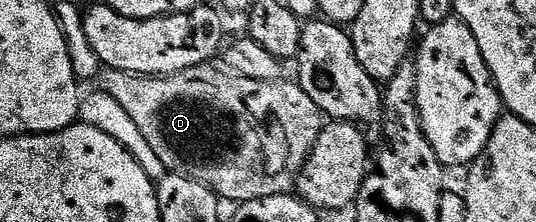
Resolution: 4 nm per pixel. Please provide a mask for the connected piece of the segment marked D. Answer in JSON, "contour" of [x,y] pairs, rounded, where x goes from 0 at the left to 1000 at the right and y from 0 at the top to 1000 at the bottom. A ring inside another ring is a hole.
{"contour":[[[397,284],[366,293],[340,329],[319,329],[313,347],[269,347],[257,329],[190,306],[185,342],[185,378],[188,374],[185,401],[187,414],[207,428],[207,446],[222,446],[222,468],[235,491],[237,518],[244,518],[244,536],[259,568],[259,590],[267,590],[274,644],[282,644],[289,698],[297,698],[297,734],[304,734],[310,779],[364,806],[384,833],[396,869],[405,874],[407,892],[418,896],[422,910],[425,910],[424,901],[435,905],[433,914],[498,896],[506,878],[521,878],[522,869],[547,869],[554,829],[554,784],[569,743],[569,721],[576,712],[576,689],[588,662],[603,577],[603,514],[597,482],[588,464],[588,446],[580,446],[580,428],[573,428],[573,410],[562,401],[552,360],[478,365],[476,356],[446,347],[440,329],[425,324],[412,302],[403,311],[401,297],[403,288]]]}

